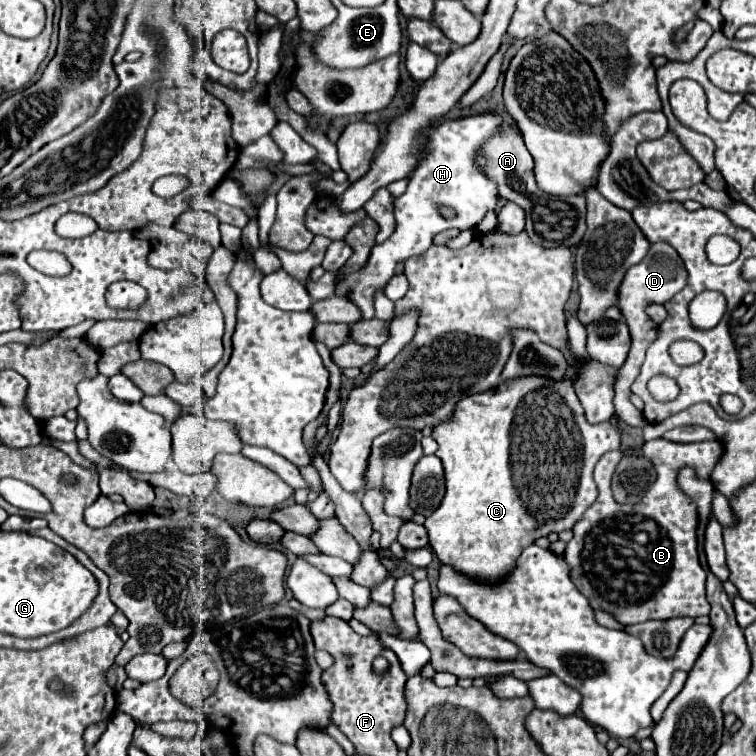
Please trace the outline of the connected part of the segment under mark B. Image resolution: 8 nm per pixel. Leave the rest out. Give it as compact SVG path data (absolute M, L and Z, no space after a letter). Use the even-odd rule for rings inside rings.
M653 439L640 449L627 451L609 451L605 453L595 466L595 483L599 495L579 523L573 527L573 539L567 543L565 561L571 569L571 581L575 587L589 599L593 609L603 609L611 613L623 625L635 625L649 619L671 619L671 617L701 617L709 615L709 603L705 597L705 571L699 565L697 553L697 525L699 511L697 506L677 485L677 473L683 467L695 469L699 479L711 479L711 471L715 463L723 455L723 445L719 441L703 441L703 443L675 443L667 439ZM627 455L643 455L651 459L657 471L655 485L647 491L645 497L635 505L619 505L615 501L611 489L611 480L621 457Z

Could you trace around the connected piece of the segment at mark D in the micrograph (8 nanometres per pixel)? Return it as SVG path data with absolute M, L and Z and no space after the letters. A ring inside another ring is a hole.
M653 243L647 257L627 271L627 275L625 275L625 279L623 279L621 287L619 287L619 303L617 303L617 307L625 315L625 323L631 329L630 334L633 337L633 345L630 347L627 361L623 363L621 371L619 371L619 379L615 383L615 417L619 421L627 423L627 425L647 425L641 411L637 411L635 405L629 401L631 383L637 379L641 363L645 359L645 351L653 343L653 339L657 335L657 325L649 319L645 309L651 303L667 303L685 285L687 285L687 269L685 269L683 259L679 257L679 253L667 243Z

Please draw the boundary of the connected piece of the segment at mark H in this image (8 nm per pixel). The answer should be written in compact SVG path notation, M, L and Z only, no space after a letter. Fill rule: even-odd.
M505 111L479 113L479 115L459 117L459 119L445 119L437 125L421 131L421 137L425 141L423 151L421 151L423 159L407 175L407 179L409 179L407 191L395 199L395 219L397 219L395 233L383 245L373 247L365 269L349 275L337 287L337 295L351 299L361 309L363 319L375 317L373 295L381 287L385 287L385 283L391 279L393 269L399 261L405 261L413 255L425 253L431 247L433 235L437 235L445 229L451 229L451 227L457 227L463 231L475 229L483 221L487 211L497 209L499 193L497 193L495 181L489 179L483 173L483 169L475 163L475 155L483 147L483 143L503 127L509 127L511 131L521 133L519 127L515 127L515 119L511 119ZM439 205L455 207L457 217L443 219L437 211Z

